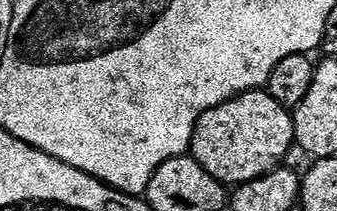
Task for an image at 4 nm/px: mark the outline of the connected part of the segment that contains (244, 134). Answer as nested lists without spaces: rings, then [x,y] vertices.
[[[266,91],[240,93],[226,103],[207,109],[198,119],[190,155],[209,175],[224,185],[245,185],[285,164],[284,156],[294,149],[292,113]]]

